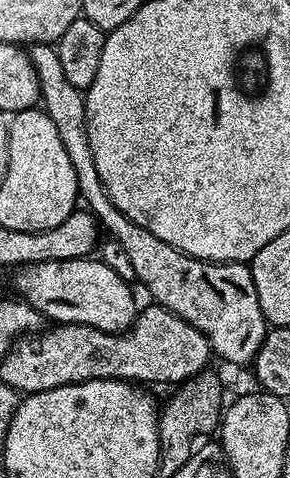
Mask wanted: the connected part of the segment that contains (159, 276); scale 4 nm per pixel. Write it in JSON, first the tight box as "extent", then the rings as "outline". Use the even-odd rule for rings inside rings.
{"extent":[27,42,269,366],"outline":[[[35,42],[28,47],[27,53],[37,73],[44,112],[51,116],[51,124],[55,124],[59,131],[59,140],[63,140],[63,148],[67,148],[71,168],[75,168],[80,201],[104,229],[106,226],[113,233],[110,235],[116,242],[123,244],[123,252],[127,252],[131,268],[135,268],[136,281],[149,289],[153,297],[150,299],[156,305],[166,306],[172,314],[199,328],[199,332],[207,336],[209,349],[216,357],[218,354],[233,366],[252,363],[269,331],[259,305],[252,269],[246,263],[205,262],[201,258],[193,258],[171,248],[171,244],[159,240],[159,236],[151,236],[147,228],[139,228],[139,224],[123,216],[123,212],[115,208],[111,196],[107,196],[103,180],[99,180],[95,156],[91,156],[91,140],[87,140],[85,100],[82,91],[77,90],[75,84],[70,84],[63,73],[56,45]]]}

